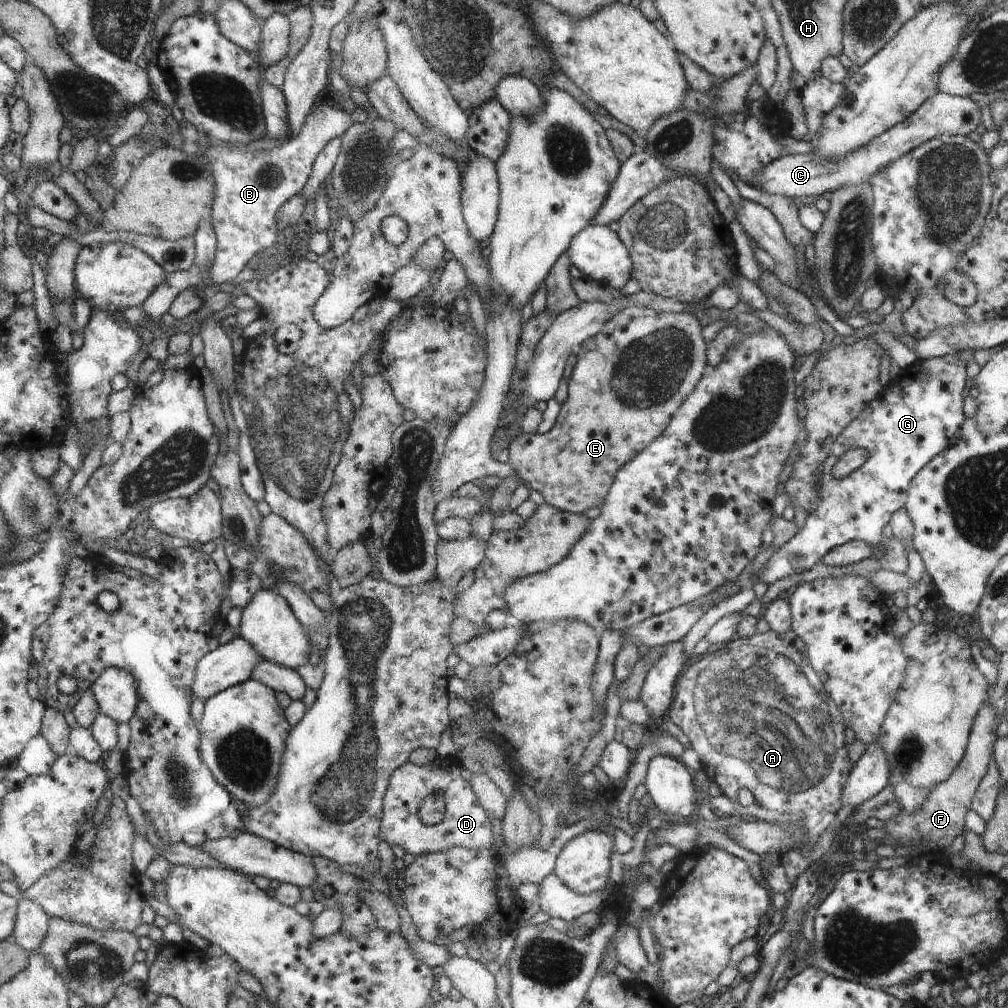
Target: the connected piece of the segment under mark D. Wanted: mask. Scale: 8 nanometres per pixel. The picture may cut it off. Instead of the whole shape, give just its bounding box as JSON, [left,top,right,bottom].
[380,757,494,856]

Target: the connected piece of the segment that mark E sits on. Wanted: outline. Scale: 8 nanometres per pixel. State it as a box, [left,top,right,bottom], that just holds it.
[510,305,706,513]

